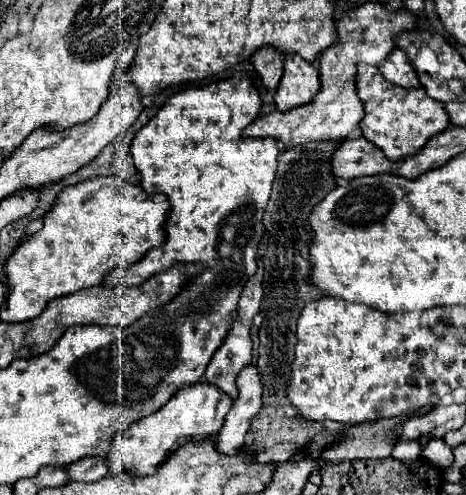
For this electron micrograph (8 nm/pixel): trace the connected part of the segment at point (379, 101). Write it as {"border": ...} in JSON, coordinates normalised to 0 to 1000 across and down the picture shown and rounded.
{"border":[[[773,127],[764,143],[764,180],[773,204],[781,208],[781,240],[773,244],[777,273],[815,297],[837,325],[858,325],[858,317],[901,305],[923,277],[948,269],[966,253],[953,208],[918,196],[910,176],[867,180],[833,168],[815,152],[811,135]]]}

